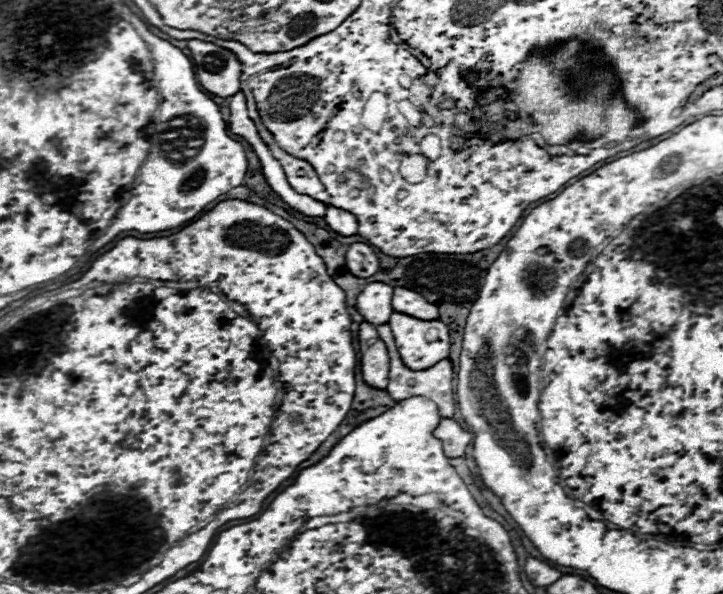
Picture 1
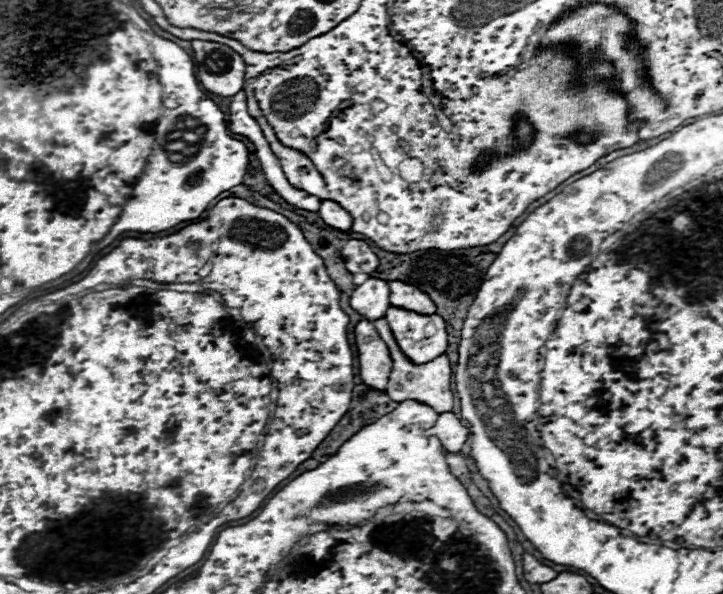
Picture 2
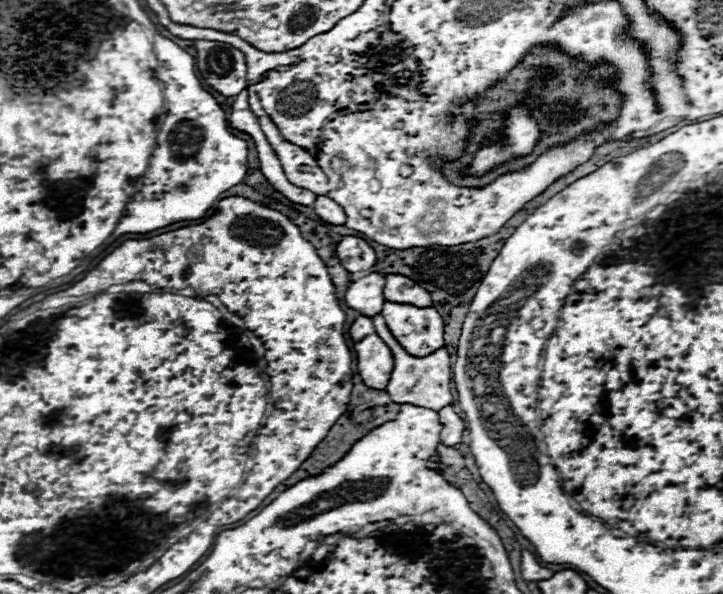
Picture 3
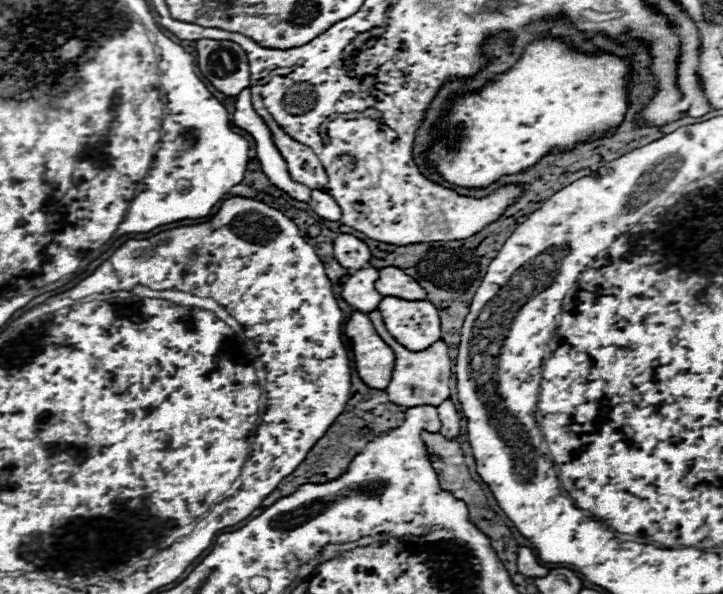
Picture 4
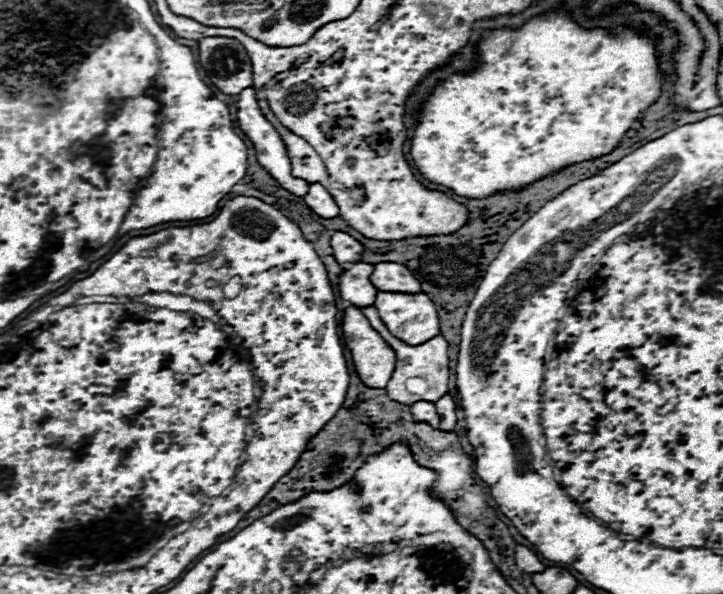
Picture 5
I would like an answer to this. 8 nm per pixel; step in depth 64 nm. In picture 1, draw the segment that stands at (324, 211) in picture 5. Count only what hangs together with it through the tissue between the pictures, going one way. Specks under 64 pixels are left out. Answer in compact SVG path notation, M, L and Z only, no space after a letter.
M326 206L324 220L334 232L342 236L352 236L358 230L358 220L350 212L342 212L340 208L334 208L334 206Z

